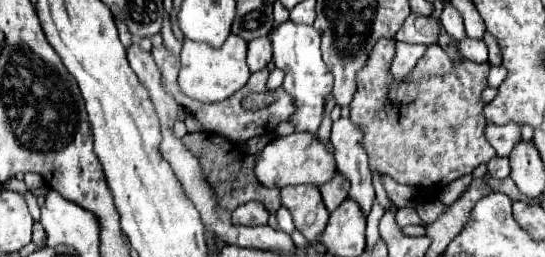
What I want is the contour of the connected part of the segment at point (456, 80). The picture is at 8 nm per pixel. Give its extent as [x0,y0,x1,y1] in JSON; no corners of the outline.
[349,40,495,198]

